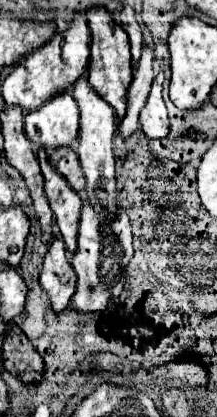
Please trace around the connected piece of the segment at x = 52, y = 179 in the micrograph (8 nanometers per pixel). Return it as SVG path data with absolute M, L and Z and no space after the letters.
M40 150L38 160L40 160L44 180L46 180L46 184L44 184L46 186L46 198L50 202L52 212L54 212L54 220L60 228L60 234L62 234L66 248L74 254L76 252L76 236L78 236L82 200L76 192L70 190L68 182L64 182L64 178L60 178L60 174L50 166L44 150Z

